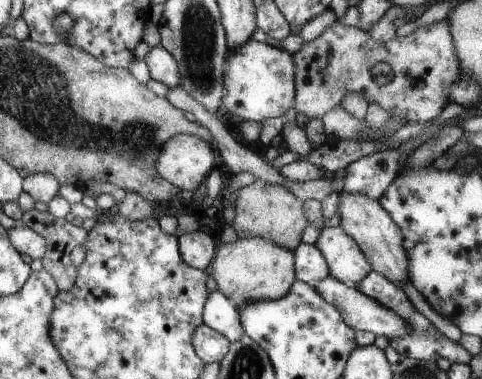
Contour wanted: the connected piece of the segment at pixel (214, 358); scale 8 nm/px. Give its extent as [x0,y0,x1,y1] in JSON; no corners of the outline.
[192,323,231,363]

